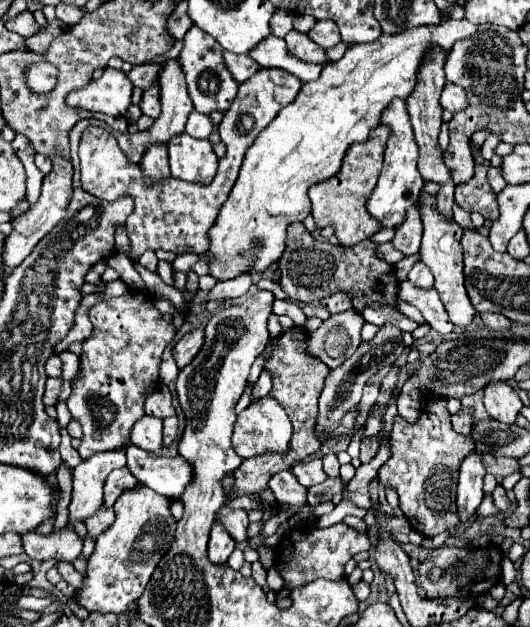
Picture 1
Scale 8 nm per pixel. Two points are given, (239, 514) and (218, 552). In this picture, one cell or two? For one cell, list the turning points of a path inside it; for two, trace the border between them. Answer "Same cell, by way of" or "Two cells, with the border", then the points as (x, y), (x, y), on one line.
Two cells, with the border (216, 522), (223, 522), (223, 525), (226, 527), (226, 530), (229, 532), (229, 535), (231, 535), (231, 537), (233, 537), (233, 539), (236, 542)

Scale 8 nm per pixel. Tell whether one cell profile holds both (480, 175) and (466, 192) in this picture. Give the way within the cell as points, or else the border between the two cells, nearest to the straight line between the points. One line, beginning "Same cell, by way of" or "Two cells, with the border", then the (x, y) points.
Same cell, by way of (474, 183)

